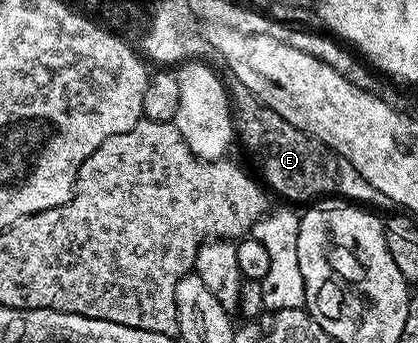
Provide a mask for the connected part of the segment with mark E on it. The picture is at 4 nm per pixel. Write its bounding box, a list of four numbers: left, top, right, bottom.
[232,84,391,208]

